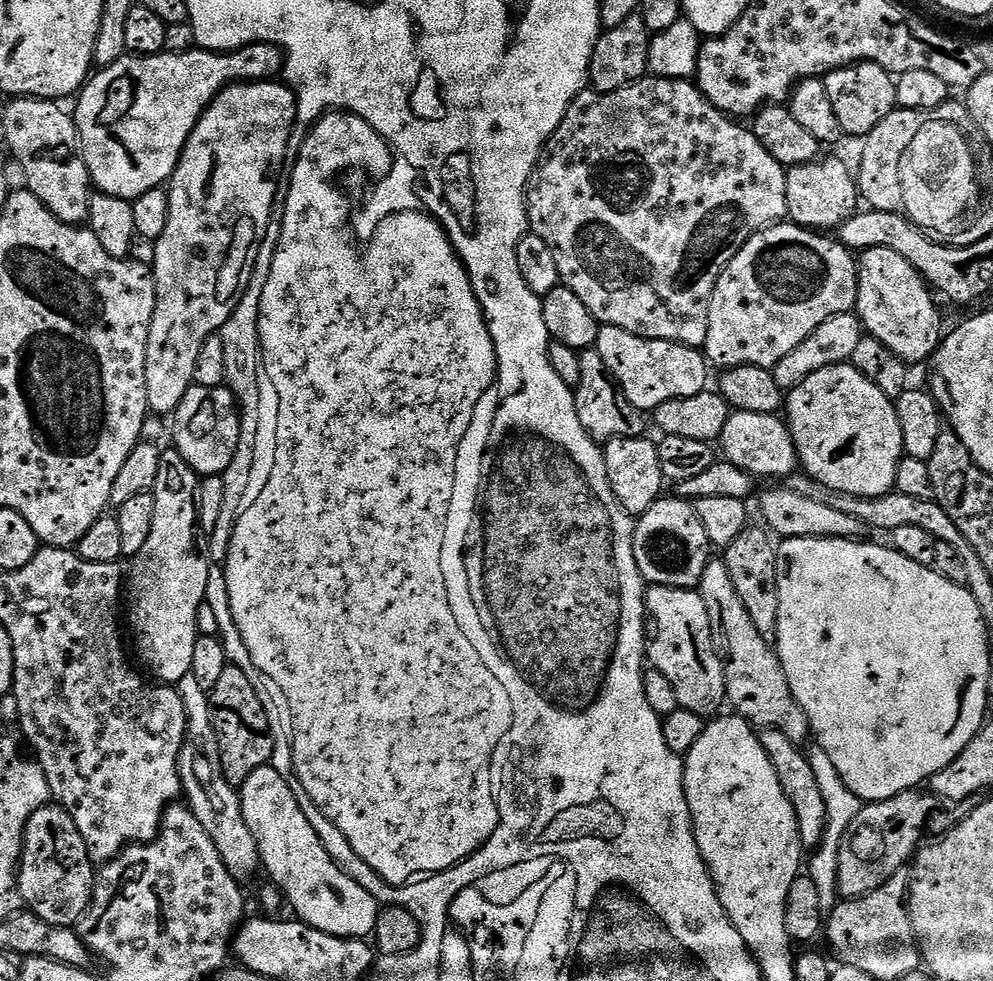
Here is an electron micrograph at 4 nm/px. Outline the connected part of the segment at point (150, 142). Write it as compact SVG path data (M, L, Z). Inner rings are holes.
M255 43L250 51L237 50L227 54L195 51L165 50L158 56L125 54L108 67L101 67L80 89L80 105L74 111L78 147L88 167L91 183L103 195L133 201L146 194L146 190L161 187L171 177L180 155L184 153L185 142L200 121L201 114L212 105L212 99L230 84L268 82L279 77L286 59L285 53L275 44Z

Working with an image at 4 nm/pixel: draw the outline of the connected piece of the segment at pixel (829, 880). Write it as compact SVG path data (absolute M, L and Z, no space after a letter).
M816 746L813 747L813 752L807 753L807 757L814 770L814 778L818 778L818 790L822 790L822 798L826 798L826 834L824 841L811 853L812 861L809 864L807 861L806 874L817 887L822 910L827 914L834 911L838 903L838 850L850 822L854 822L854 818L860 813L862 801L846 786L846 782L842 782L838 770L834 770L834 762L830 762L830 754Z

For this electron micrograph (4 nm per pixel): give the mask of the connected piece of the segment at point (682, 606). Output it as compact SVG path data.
M649 587L644 597L644 611L650 633L646 647L647 663L658 669L670 681L670 686L674 686L681 708L705 718L715 717L723 709L720 707L726 704L726 682L724 667L712 645L706 602L702 602L699 591Z

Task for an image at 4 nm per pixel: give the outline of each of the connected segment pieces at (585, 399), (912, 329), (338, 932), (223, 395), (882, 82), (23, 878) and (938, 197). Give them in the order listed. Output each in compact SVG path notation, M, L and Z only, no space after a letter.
M595 347L583 349L580 352L582 362L582 382L574 390L578 422L590 434L590 438L597 442L607 442L614 438L634 438L644 436L645 413L640 412L626 398L626 394L616 385L616 379L610 374L606 362L602 362L602 354L598 354Z
M865 248L858 256L856 277L858 294L854 312L860 317L863 331L878 338L882 346L894 350L909 365L916 366L919 360L935 356L942 339L940 312L936 309L933 289L925 284L918 270L902 254L894 254L894 250Z
M265 766L254 770L254 774L250 774L250 778L246 778L244 785L238 789L242 818L256 839L263 871L272 875L271 883L282 893L287 907L289 904L296 911L293 912L295 919L301 924L308 924L314 930L322 930L331 936L348 936L351 940L371 937L381 905L332 861L332 856L302 810L297 789L293 785L292 789L287 778L272 767Z
M193 384L186 390L182 402L177 406L172 420L172 436L176 439L175 451L182 454L184 461L201 477L219 476L230 466L235 452L239 448L242 439L240 433L240 412L235 394L228 387L207 388Z
M850 64L847 68L835 68L823 77L826 94L830 94L830 102L834 106L834 114L838 117L838 126L845 137L869 136L884 119L895 112L896 80L893 73L887 72L877 64Z
M59 806L39 808L30 818L24 831L24 847L20 854L18 869L18 887L21 901L27 911L33 912L38 918L50 922L59 928L72 928L83 916L92 900L94 887L94 861L90 855L88 843L82 838L78 826L74 826L74 818L66 809Z
M931 119L927 126L916 134L915 144L909 151L907 160L903 162L903 182L905 199L908 200L911 209L908 218L923 231L936 232L945 225L950 227L951 220L955 219L960 209L966 208L967 204L975 200L972 194L976 186L976 166L972 151L954 125L947 124L944 120Z

